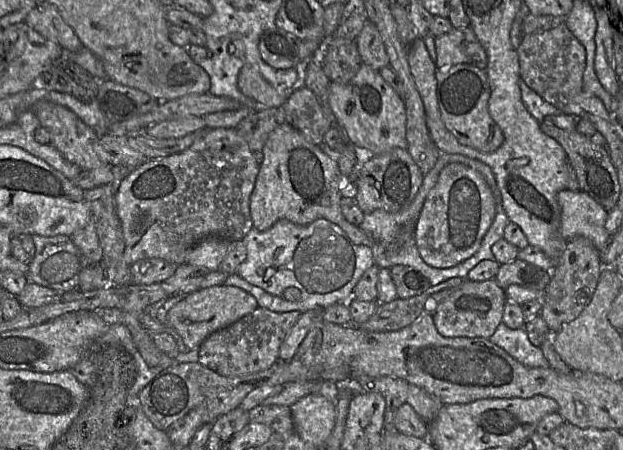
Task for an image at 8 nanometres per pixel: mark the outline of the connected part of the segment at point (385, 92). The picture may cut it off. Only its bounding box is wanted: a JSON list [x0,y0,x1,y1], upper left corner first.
[328,63,407,155]

